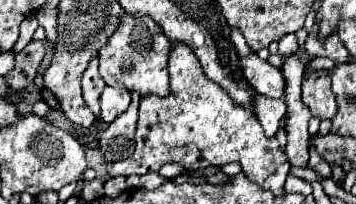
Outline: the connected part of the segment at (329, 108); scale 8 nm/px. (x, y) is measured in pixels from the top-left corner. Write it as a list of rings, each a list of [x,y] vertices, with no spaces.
[[[315,71],[303,81],[303,103],[311,109],[311,115],[333,119],[337,113],[337,101],[331,91],[331,75],[327,71]]]

